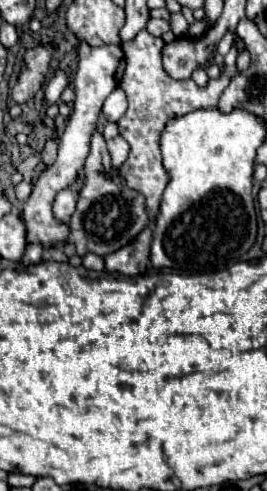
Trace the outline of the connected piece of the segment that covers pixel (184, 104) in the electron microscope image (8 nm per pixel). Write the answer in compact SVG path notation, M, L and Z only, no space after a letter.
M140 31L130 43L126 43L126 47L122 47L124 57L126 57L126 71L124 71L120 87L126 91L128 111L118 121L118 129L120 129L120 135L130 145L130 155L128 155L126 163L120 167L120 175L126 179L128 187L134 187L136 191L140 191L146 197L150 221L154 221L154 215L156 215L160 199L162 199L162 191L168 183L168 175L166 175L166 169L162 167L162 153L160 153L160 135L162 135L168 119L182 117L194 109L216 107L222 91L228 87L228 79L232 75L236 75L236 57L242 51L242 47L236 43L236 37L234 37L232 49L224 57L224 61L226 61L224 73L220 75L220 79L210 79L210 85L206 89L200 89L200 87L196 87L196 83L192 79L174 81L174 79L170 79L170 75L166 75L166 71L162 69L162 57L160 57L162 47L164 47L164 41L160 37L150 35L148 31Z

